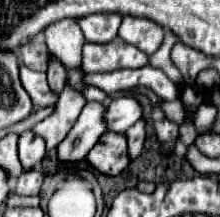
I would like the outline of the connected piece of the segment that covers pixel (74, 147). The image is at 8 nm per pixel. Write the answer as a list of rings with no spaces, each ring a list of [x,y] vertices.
[[[86,103],[84,111],[80,113],[78,121],[74,123],[72,131],[64,137],[60,147],[56,147],[56,155],[62,163],[78,163],[82,161],[100,135],[106,133],[104,123],[104,105],[102,103]]]

